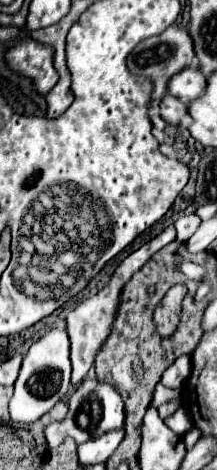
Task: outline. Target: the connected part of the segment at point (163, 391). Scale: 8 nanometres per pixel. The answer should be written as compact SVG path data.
M159 382L157 388L155 388L155 396L153 396L151 406L159 408L161 404L167 404L167 402L179 402L179 400L181 400L181 392L179 392L179 390L167 388L167 386L163 386L163 384Z

